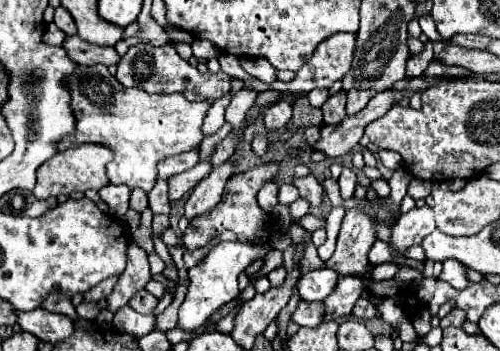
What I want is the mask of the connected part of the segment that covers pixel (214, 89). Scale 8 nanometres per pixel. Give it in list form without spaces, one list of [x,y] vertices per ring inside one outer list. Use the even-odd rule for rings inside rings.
[[[167,42],[163,46],[153,46],[153,44],[135,44],[135,46],[131,46],[129,52],[121,58],[115,78],[127,88],[143,86],[143,90],[147,90],[151,94],[179,92],[189,100],[211,98],[211,102],[215,102],[217,98],[221,98],[229,90],[229,76],[225,72],[217,72],[217,74],[212,74],[209,71],[199,72],[197,68],[193,68],[187,60],[183,60],[175,52],[173,42]]]

